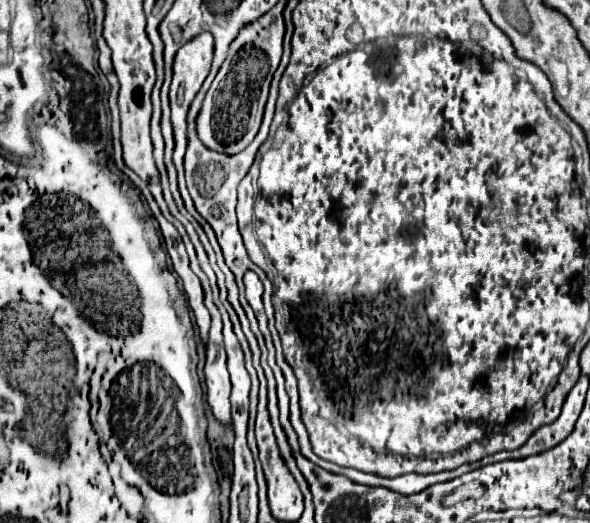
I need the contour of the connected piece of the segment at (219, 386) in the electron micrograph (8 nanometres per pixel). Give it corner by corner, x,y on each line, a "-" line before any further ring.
205,363
205,381
207,381
207,401
213,409
213,415
217,417
217,421
231,425
229,405
225,405
225,387
231,387
227,365

